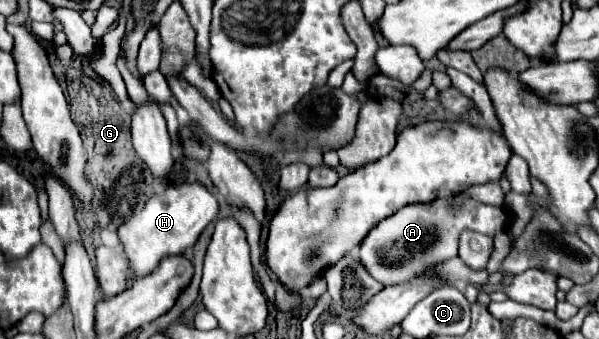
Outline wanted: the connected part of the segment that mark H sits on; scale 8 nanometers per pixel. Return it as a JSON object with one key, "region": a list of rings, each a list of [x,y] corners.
{"region":[[[170,184],[166,190],[154,194],[142,212],[134,214],[130,220],[120,224],[118,238],[122,240],[130,268],[134,268],[134,280],[148,276],[162,258],[186,254],[208,226],[214,224],[218,214],[218,200],[202,184]]]}

